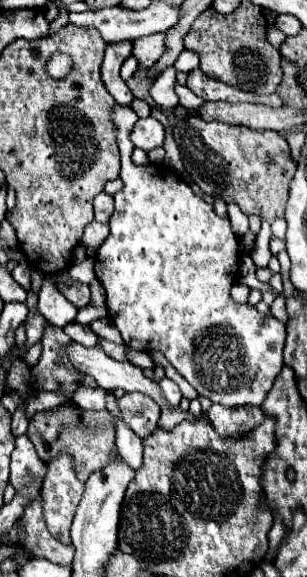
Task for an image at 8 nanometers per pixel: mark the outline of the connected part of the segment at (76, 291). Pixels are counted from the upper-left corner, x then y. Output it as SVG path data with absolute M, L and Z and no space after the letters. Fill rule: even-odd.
M72 285L72 287L64 289L62 295L76 307L86 307L90 303L90 287L88 285Z

